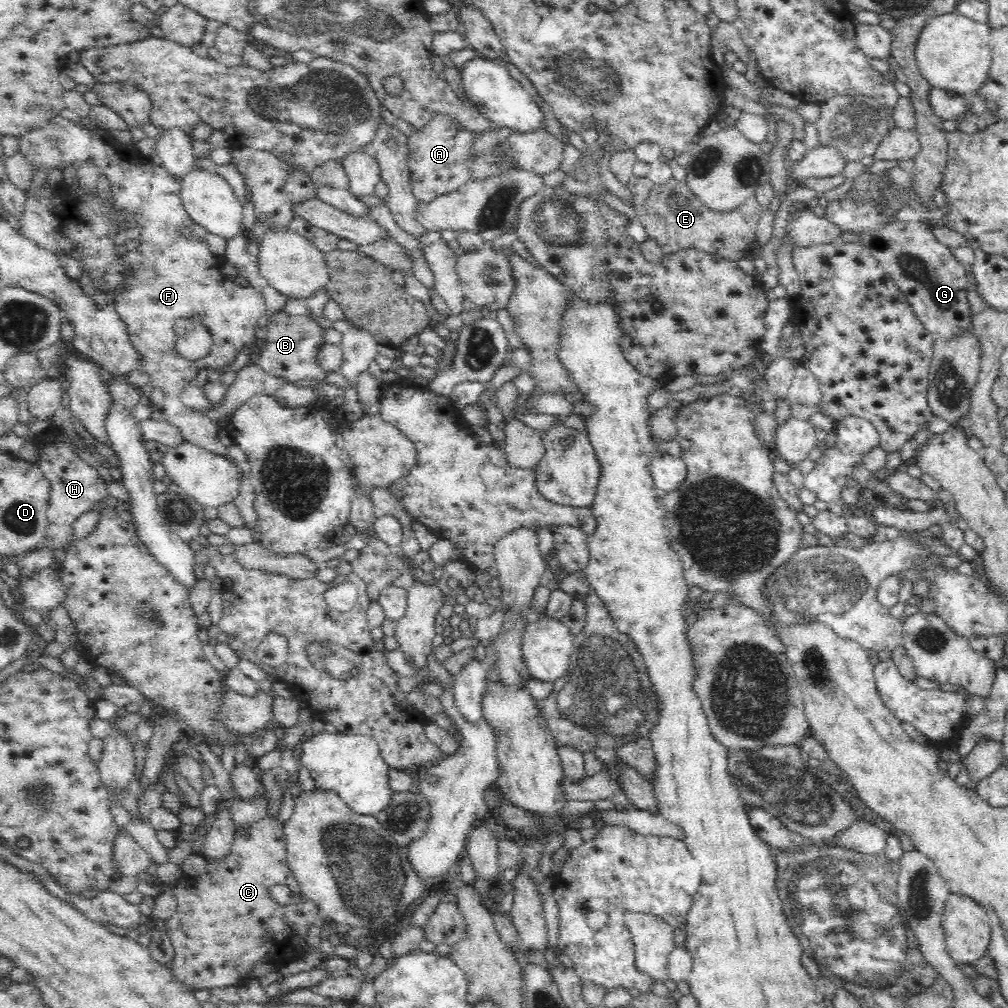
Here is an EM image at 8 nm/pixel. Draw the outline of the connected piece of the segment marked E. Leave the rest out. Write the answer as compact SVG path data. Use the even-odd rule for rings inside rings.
M674 177L665 185L655 184L650 198L635 208L645 231L650 238L655 238L661 244L665 254L682 249L696 249L717 253L731 261L744 258L750 244L756 242L756 229L762 210L763 207L755 197L748 198L742 206L728 212L713 210L690 191L686 180L679 181Z

